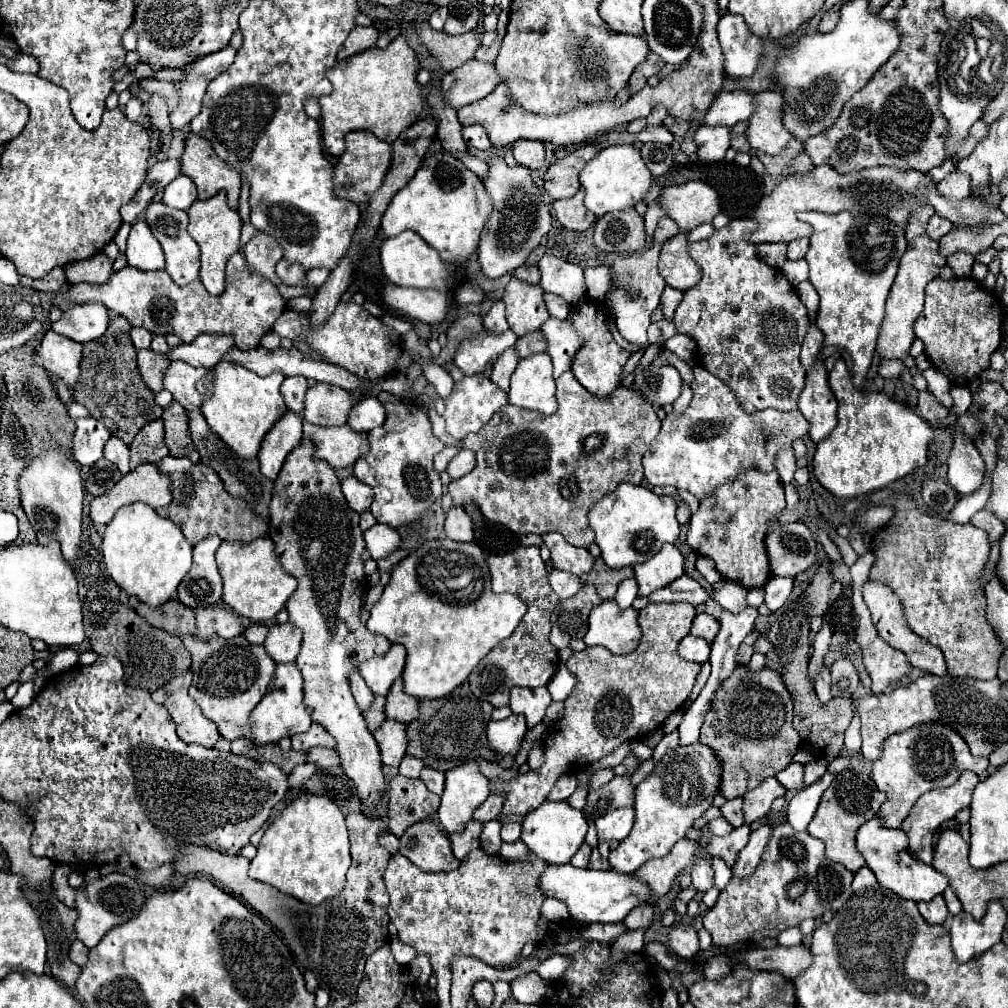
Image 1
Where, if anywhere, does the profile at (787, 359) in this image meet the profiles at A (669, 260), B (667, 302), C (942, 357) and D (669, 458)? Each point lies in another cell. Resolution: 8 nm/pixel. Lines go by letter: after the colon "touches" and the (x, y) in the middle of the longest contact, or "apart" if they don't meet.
A: touches (697, 264)
B: touches (677, 305)
C: apart
D: touches (736, 398)

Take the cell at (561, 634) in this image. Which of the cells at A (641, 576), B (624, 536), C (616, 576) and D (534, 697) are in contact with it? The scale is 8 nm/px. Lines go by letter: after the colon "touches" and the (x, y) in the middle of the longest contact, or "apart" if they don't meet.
A: apart
B: apart
C: touches (595, 589)
D: apart

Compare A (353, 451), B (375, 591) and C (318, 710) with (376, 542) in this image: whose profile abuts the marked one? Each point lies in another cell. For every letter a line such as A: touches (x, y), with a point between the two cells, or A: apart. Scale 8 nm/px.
A: apart
B: apart
C: touches (363, 540)

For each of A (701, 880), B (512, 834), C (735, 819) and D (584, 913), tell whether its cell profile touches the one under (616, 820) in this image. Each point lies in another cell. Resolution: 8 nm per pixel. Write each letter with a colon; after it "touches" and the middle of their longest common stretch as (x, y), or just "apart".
A: apart
B: apart
C: apart
D: apart

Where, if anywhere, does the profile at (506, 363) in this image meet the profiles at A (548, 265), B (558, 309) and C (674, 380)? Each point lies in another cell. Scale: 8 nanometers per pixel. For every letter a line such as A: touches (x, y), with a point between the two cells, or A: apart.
A: apart
B: apart
C: apart

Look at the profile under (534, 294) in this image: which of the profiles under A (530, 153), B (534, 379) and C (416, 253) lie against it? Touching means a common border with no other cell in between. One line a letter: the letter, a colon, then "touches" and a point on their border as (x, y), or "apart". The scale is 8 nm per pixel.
A: apart
B: apart
C: apart

